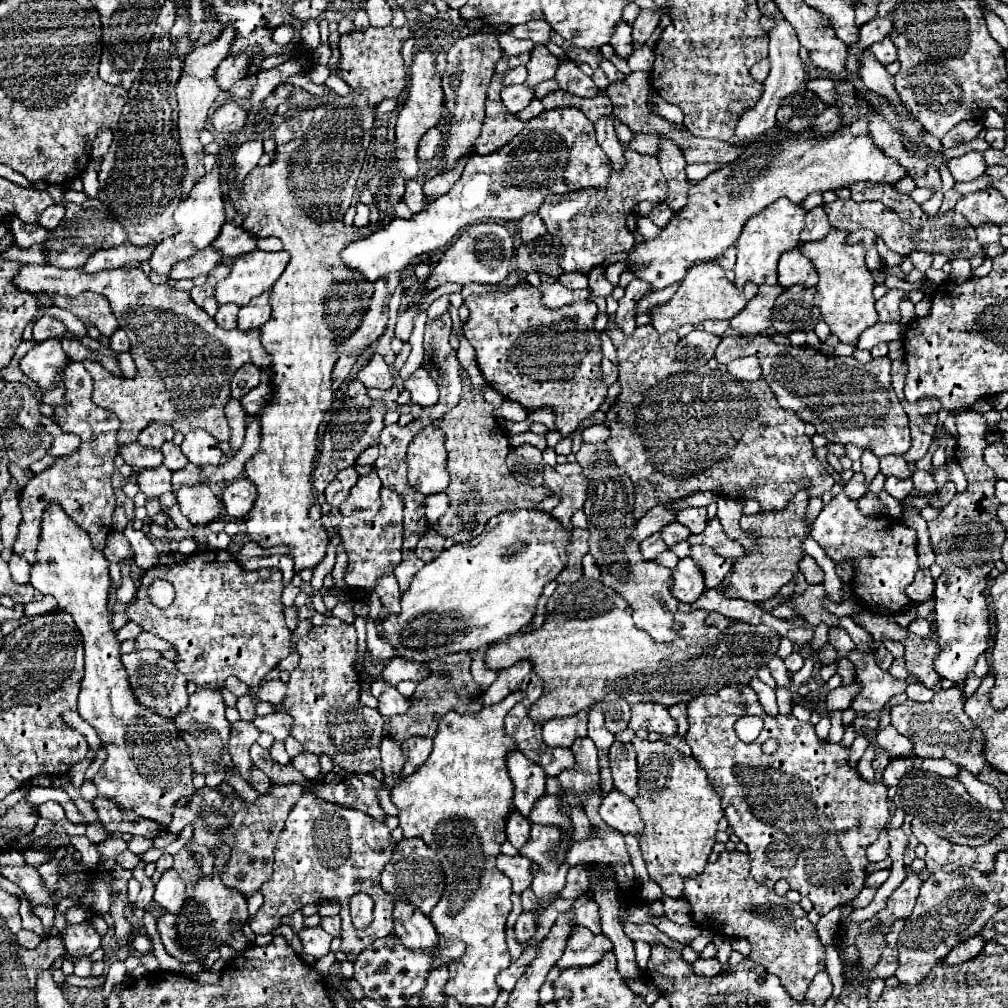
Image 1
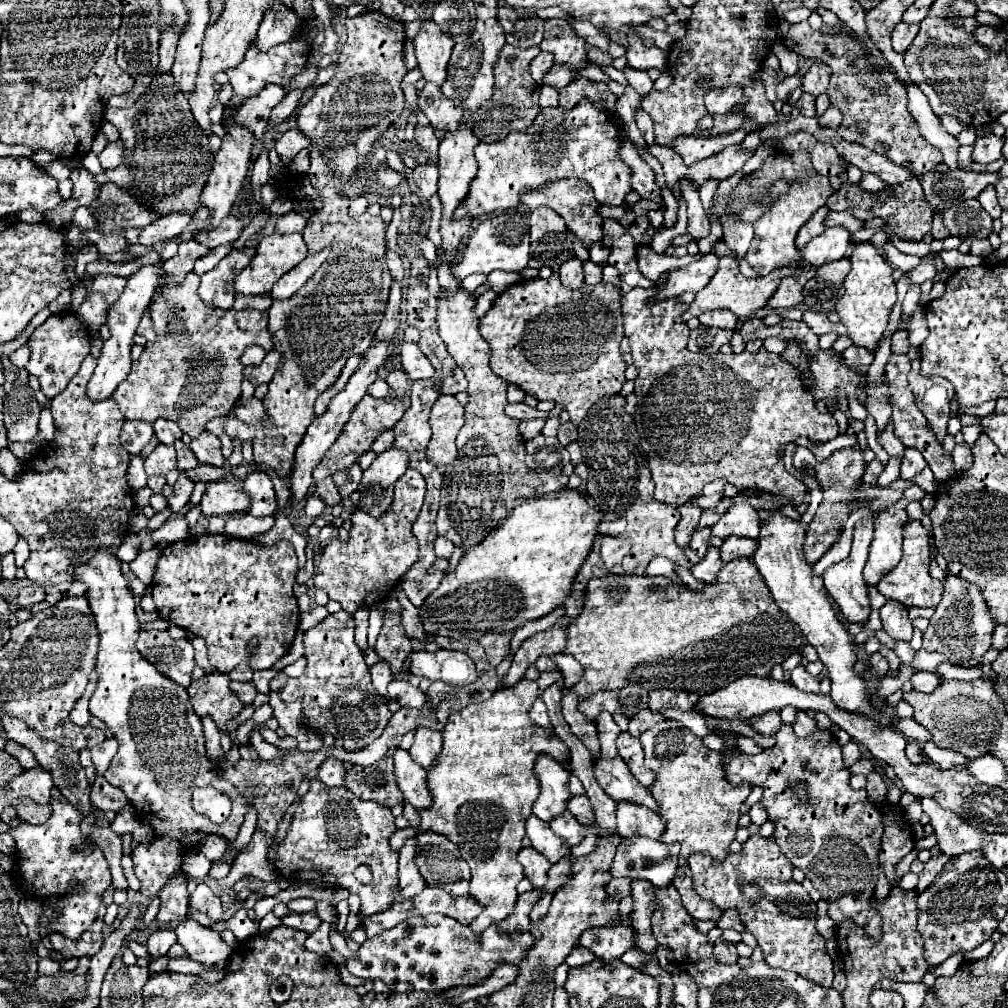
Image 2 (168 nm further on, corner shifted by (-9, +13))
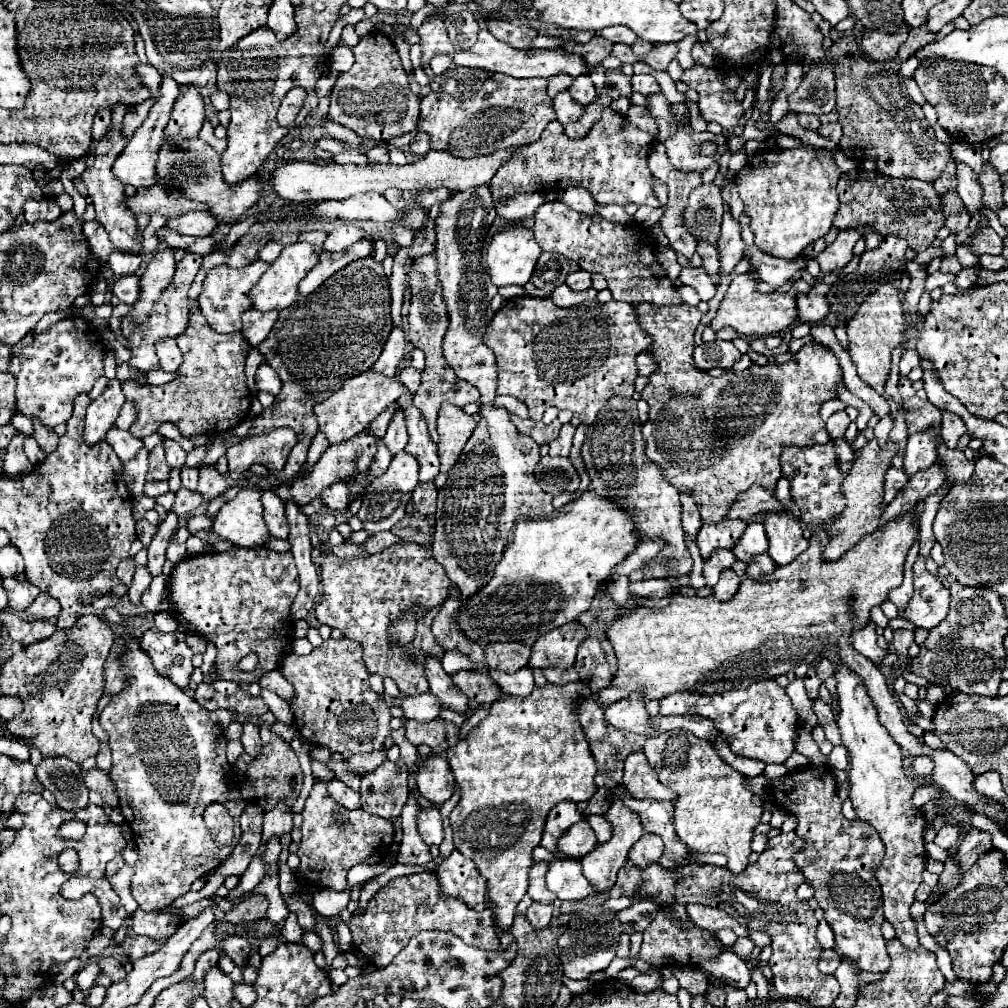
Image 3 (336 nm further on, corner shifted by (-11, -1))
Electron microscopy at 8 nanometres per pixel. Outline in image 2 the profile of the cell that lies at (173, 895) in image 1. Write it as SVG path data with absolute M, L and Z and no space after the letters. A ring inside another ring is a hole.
M202 882L196 884L196 890L192 894L192 908L206 914L212 922L222 922L224 920L222 918L224 916L222 900L220 900L220 896L214 896L214 892L208 884L202 884Z

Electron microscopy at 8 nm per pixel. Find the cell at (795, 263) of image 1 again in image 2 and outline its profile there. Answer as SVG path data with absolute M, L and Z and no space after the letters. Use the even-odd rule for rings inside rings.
M842 226L826 228L820 236L812 238L806 244L806 250L802 250L806 256L806 262L812 266L822 266L834 260L842 260L850 250L848 236L850 232Z

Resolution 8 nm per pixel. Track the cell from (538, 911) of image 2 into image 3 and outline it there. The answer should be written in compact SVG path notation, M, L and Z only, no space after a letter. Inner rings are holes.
M532 902L532 906L526 912L526 918L534 928L546 928L552 920L552 912L554 912L554 904Z

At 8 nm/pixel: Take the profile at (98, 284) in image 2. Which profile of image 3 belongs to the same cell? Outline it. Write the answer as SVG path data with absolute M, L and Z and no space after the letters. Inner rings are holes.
M122 276L112 284L112 294L116 300L124 302L124 304L134 304L138 300L138 292L140 292L140 284L138 284L138 276Z

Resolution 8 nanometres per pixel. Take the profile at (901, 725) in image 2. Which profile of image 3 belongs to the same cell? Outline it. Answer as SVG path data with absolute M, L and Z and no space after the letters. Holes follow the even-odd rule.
M908 512L900 520L888 522L884 530L874 532L870 536L864 536L854 548L850 548L840 560L836 562L824 562L822 560L822 550L828 544L828 534L826 532L814 532L810 538L810 546L806 552L802 552L794 562L788 566L776 568L772 574L764 574L758 580L744 578L738 592L728 600L720 602L712 596L700 598L700 596L682 596L674 594L670 596L670 604L664 608L646 608L638 606L632 614L626 614L622 618L612 620L612 624L606 628L606 638L612 644L618 660L618 670L610 682L608 688L598 692L598 706L606 708L612 702L618 702L622 698L628 698L632 692L644 694L644 702L650 700L660 700L662 696L674 694L674 692L700 692L700 694L720 694L724 690L736 690L736 688L746 688L752 682L764 682L768 678L776 678L780 674L792 672L800 664L812 664L816 662L816 636L822 636L826 642L826 650L838 650L838 654L846 660L850 670L854 670L862 682L868 688L868 694L878 708L878 718L880 724L890 732L894 742L900 744L900 748L908 754L926 754L934 762L932 770L932 782L938 786L942 792L952 796L958 802L966 802L980 814L986 814L1000 824L1006 822L1006 812L1004 806L988 796L978 794L972 788L974 774L968 768L968 764L952 754L950 750L934 750L930 748L924 740L918 736L910 734L906 728L904 718L900 716L898 700L894 694L888 690L884 674L876 668L876 664L862 654L858 654L852 648L852 638L850 632L856 626L862 626L868 620L870 608L880 606L886 600L888 590L896 588L902 584L902 566L906 560L906 552L912 546L912 542L918 538L918 528L912 524L912 512ZM768 638L774 638L774 654L764 654L764 644Z

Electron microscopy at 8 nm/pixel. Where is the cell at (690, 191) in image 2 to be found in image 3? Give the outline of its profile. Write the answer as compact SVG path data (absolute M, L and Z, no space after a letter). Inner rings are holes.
M698 240L698 246L696 246L696 252L702 256L702 260L704 260L704 264L702 264L702 268L710 274L710 278L712 278L712 282L714 284L718 284L718 280L716 280L716 274L718 274L718 252L716 252L716 246L712 246L710 242L706 242L706 240Z

